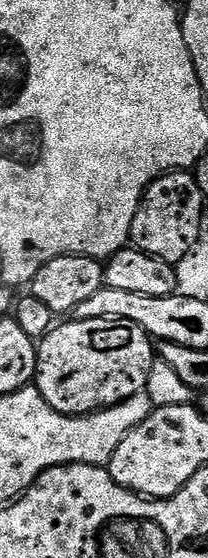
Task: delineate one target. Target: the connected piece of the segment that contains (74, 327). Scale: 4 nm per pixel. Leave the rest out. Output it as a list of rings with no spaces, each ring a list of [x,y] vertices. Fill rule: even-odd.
[[[67,320],[67,324],[59,323],[37,341],[36,386],[52,410],[65,416],[86,416],[89,412],[99,412],[101,408],[116,406],[124,402],[124,398],[132,398],[132,394],[147,391],[150,371],[156,365],[156,348],[145,330],[127,320]]]

